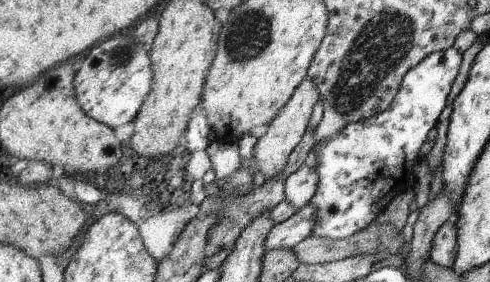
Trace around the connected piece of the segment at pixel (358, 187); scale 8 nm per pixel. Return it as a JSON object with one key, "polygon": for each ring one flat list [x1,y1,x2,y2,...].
{"polygon":[[454,47,427,56,422,63,407,72,395,100,386,111,371,119,349,125,336,139,328,143,316,144,314,152,318,153,319,158,314,168,317,170,319,183,308,204,315,208,315,227,311,236,329,239,351,237,374,223,379,212,383,211,398,193,413,186,414,164,418,160,418,151,428,138,428,132,436,126,438,116,446,108,446,100,452,82,460,70,460,64,462,54]]}

